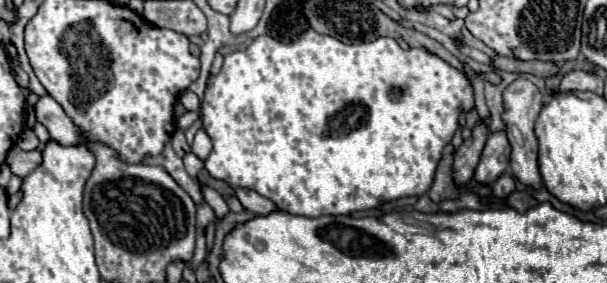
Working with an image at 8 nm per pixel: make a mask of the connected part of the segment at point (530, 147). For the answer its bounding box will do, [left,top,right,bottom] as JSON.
[503,75,543,189]

